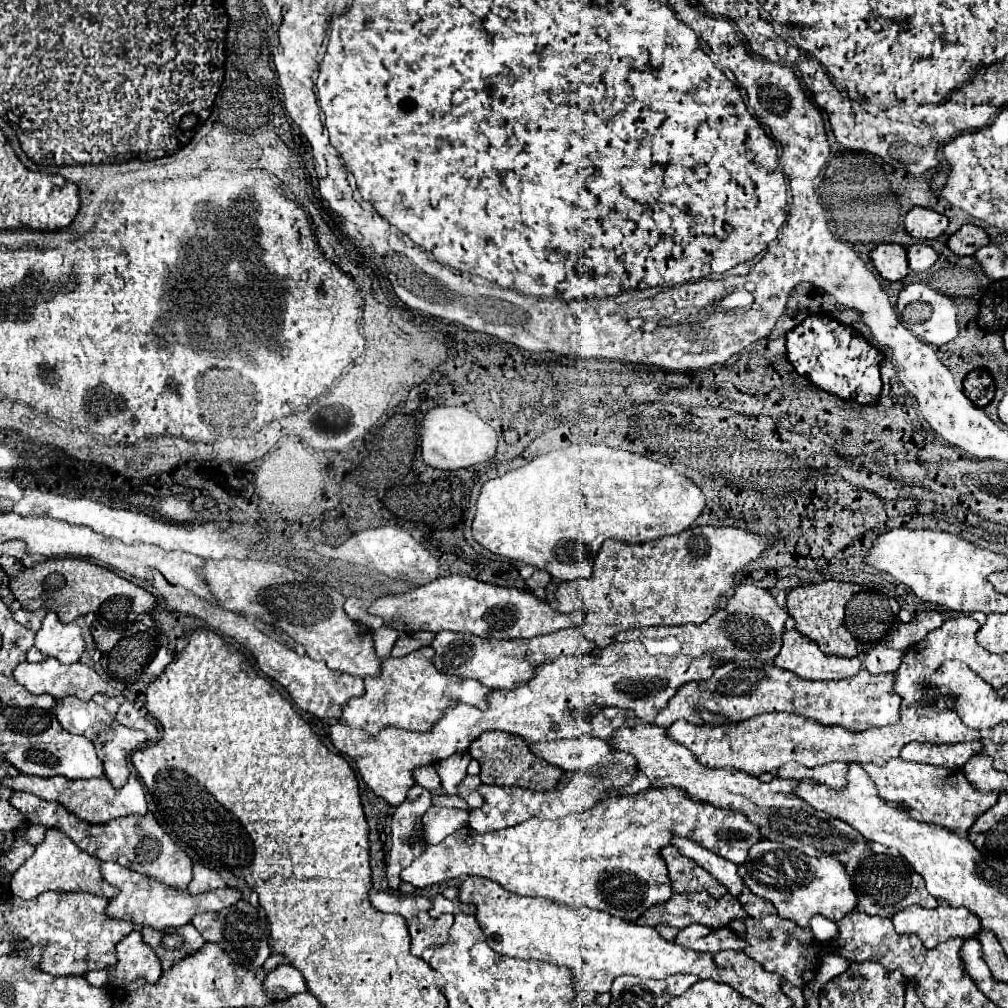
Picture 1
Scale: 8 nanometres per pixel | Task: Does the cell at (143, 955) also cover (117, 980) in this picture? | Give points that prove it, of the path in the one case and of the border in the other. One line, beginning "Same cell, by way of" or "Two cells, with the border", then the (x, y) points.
Same cell, by way of (126, 960)

